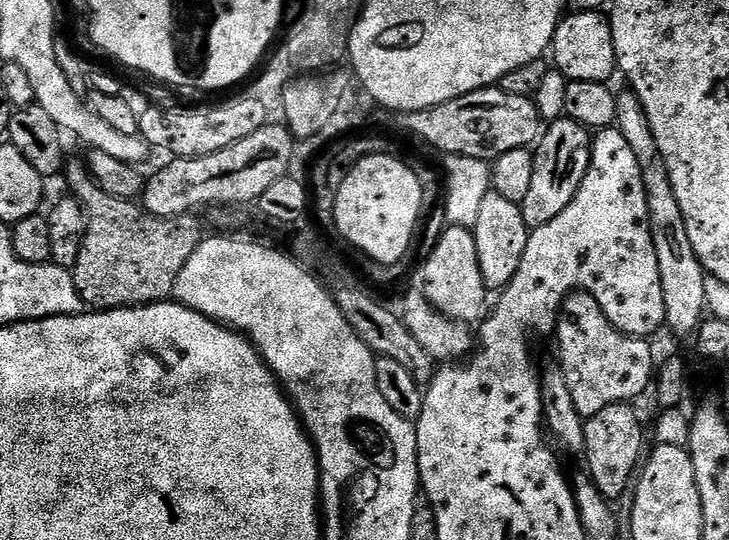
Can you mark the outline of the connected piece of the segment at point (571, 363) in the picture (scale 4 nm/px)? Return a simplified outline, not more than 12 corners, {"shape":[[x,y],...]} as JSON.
{"shape":[[588,292],[564,297],[554,341],[577,413],[649,391],[651,343]]}

